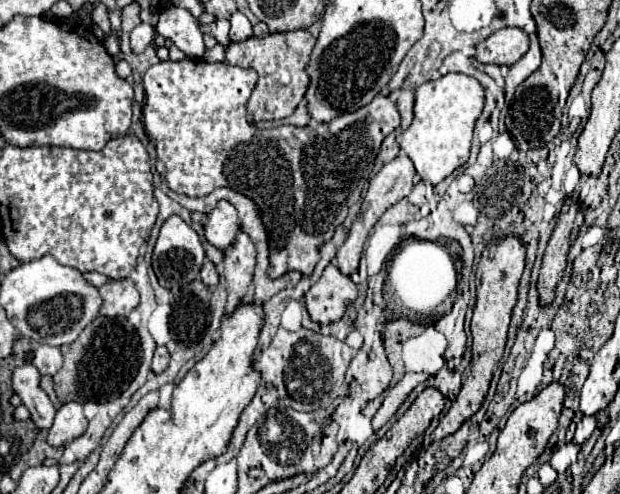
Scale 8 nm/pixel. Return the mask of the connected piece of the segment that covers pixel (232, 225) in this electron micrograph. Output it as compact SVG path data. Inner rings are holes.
M220 200L216 204L216 208L208 214L208 222L204 224L206 240L224 252L234 242L238 230L240 230L240 226L238 226L236 208L230 202Z

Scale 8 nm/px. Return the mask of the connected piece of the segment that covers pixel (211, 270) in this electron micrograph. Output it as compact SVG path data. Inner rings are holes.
M206 262L206 264L202 266L202 272L200 272L200 276L202 276L202 282L204 282L206 286L210 286L210 288L214 288L214 286L218 284L218 278L220 278L212 262Z

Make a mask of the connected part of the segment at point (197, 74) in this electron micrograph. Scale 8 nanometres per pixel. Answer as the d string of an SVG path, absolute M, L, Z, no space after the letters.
M184 58L182 62L160 62L146 72L142 81L145 92L142 110L144 128L146 134L156 140L156 170L174 192L200 198L226 186L256 202L268 234L270 278L280 278L292 270L302 276L310 276L320 260L318 246L334 236L334 230L344 222L350 204L360 200L378 148L382 140L396 130L396 126L400 126L400 116L396 104L388 96L378 94L368 106L352 114L340 114L326 124L304 128L290 126L290 138L288 130L266 130L264 146L260 130L246 120L246 102L256 86L256 80L258 74L254 70L222 62L206 64L202 60L196 62L196 58Z

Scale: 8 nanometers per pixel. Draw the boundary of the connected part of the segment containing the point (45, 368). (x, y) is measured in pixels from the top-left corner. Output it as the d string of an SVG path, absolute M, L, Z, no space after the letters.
M38 346L38 348L34 350L32 364L38 368L38 372L40 372L42 376L44 376L44 374L54 376L54 374L62 368L60 348L54 348L54 346Z

